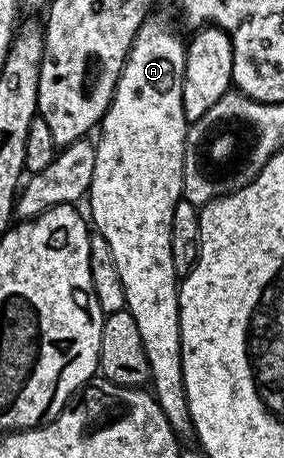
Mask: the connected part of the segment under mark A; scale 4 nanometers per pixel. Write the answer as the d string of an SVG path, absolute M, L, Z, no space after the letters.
M153 21L143 24L130 47L130 54L126 57L126 63L122 66L122 76L118 78L118 84L114 90L114 96L110 107L106 110L106 116L102 118L100 132L102 136L96 139L94 152L96 153L96 169L92 173L92 185L88 192L88 219L93 230L108 241L108 249L112 249L112 257L116 257L116 269L120 269L120 281L124 281L124 297L126 298L126 310L136 317L136 326L140 329L140 341L144 341L144 353L148 353L148 365L150 366L150 378L152 380L152 394L158 400L160 409L164 409L164 417L172 425L174 434L185 437L191 434L190 410L186 408L186 390L184 389L184 369L182 368L182 346L180 345L180 317L178 316L178 288L180 277L174 272L172 265L172 213L176 205L183 198L182 174L185 165L185 137L188 120L184 113L184 69L186 68L187 44L166 25L158 25Z

